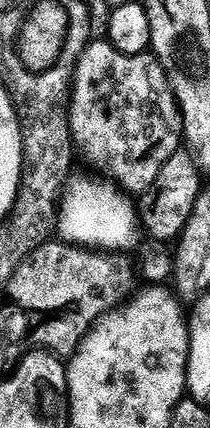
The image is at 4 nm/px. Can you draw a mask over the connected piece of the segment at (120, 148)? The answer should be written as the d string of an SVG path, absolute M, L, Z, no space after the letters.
M106 40L88 42L75 62L67 111L71 121L71 140L81 158L84 158L93 169L108 174L115 182L120 182L128 190L126 193L131 196L142 196L150 191L165 160L180 153L181 143L184 141L183 115L179 113L179 104L175 101L171 85L165 84L166 79L165 72L155 59L154 53L122 54Z

